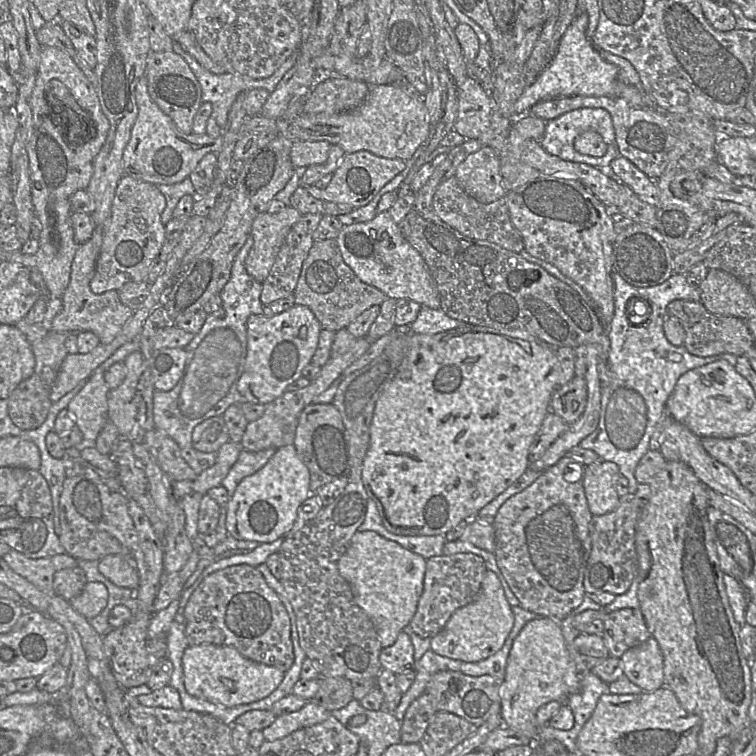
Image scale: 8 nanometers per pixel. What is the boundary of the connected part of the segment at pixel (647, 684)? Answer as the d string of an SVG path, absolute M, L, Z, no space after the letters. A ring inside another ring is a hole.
M650 637L621 656L624 675L643 692L664 686L664 659L658 642Z

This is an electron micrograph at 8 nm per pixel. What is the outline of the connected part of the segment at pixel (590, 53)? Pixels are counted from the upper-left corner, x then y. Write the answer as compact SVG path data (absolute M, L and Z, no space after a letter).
M578 10L571 25L560 40L556 54L550 64L536 80L525 89L514 105L515 119L524 115L540 101L570 96L595 96L623 98L633 107L653 106L640 87L627 85L618 79L617 67L604 60L591 39L586 35L588 15Z

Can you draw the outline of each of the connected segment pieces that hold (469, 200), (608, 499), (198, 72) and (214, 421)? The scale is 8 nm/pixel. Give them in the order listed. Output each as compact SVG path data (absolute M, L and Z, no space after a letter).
M453 175L436 190L433 197L433 208L442 221L464 236L489 241L515 253L524 249L523 239L509 217L505 196L489 204L482 204L468 195Z
M600 460L586 466L583 485L588 507L593 516L615 510L620 503L617 483L622 474L614 462Z
M173 41L173 51L182 56L184 60L188 63L194 76L196 77L197 81L201 86L202 102L211 103L211 117L214 118L214 120L221 129L225 127L231 106L239 94L255 88L263 88L272 93L276 89L278 83L281 81L286 72L293 67L296 57L296 53L289 57L270 77L263 79L253 79L248 76L236 73L214 74L209 70L205 69L193 56L187 53L183 49L182 45L177 41Z
M222 416L209 418L195 426L192 431L193 447L204 453L216 453L228 441L228 430Z

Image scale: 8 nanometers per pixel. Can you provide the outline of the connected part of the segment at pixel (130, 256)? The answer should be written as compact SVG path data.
M124 175L115 190L111 218L96 261L90 289L95 294L118 291L129 282L147 282L153 262L165 240L165 224L161 215L165 196L156 185Z

